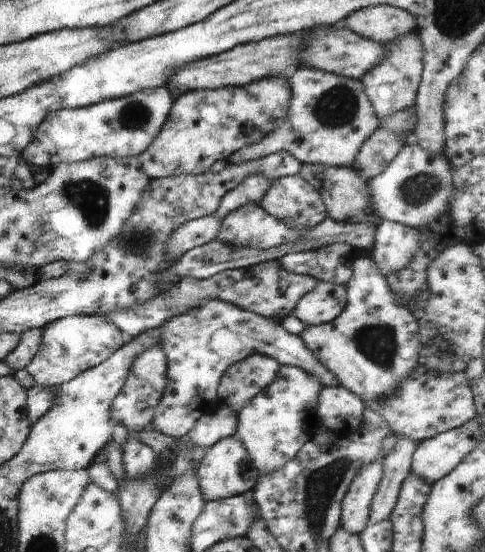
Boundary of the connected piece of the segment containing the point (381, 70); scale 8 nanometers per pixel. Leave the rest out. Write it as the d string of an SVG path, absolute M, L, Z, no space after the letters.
M416 30L401 38L391 40L385 44L385 50L387 50L385 58L360 80L377 120L415 106L423 71L424 50Z

